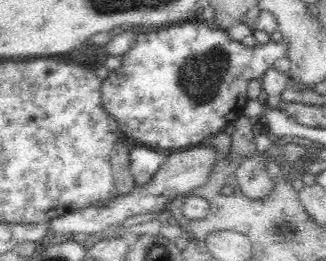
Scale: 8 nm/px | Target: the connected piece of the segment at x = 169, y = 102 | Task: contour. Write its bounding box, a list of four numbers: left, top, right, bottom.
[102,18,288,153]

